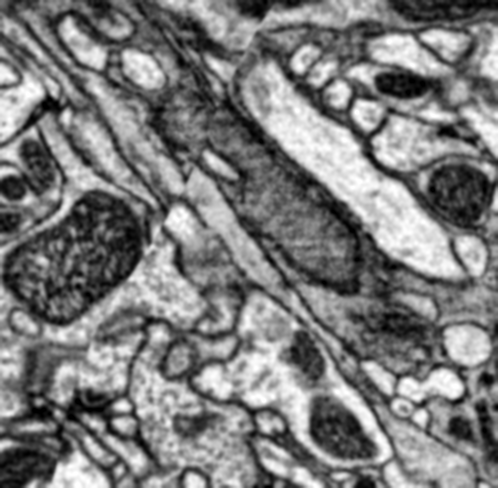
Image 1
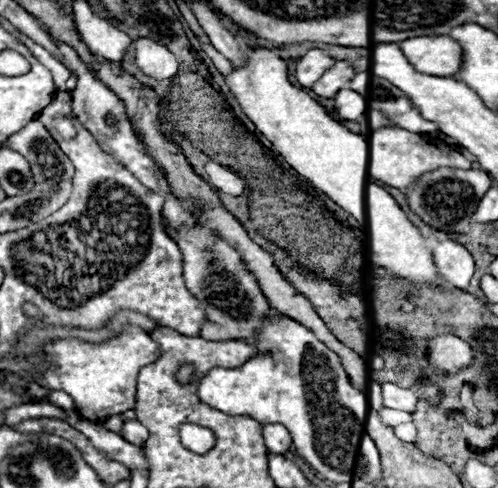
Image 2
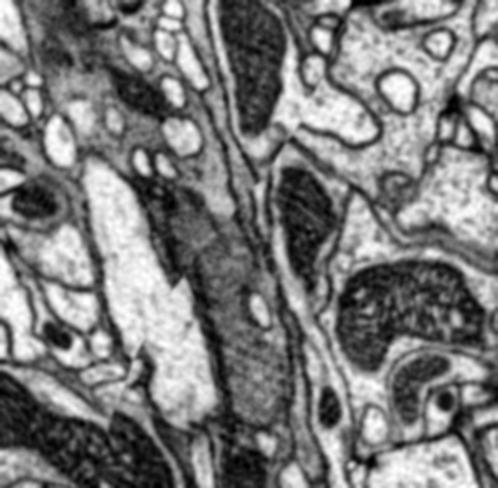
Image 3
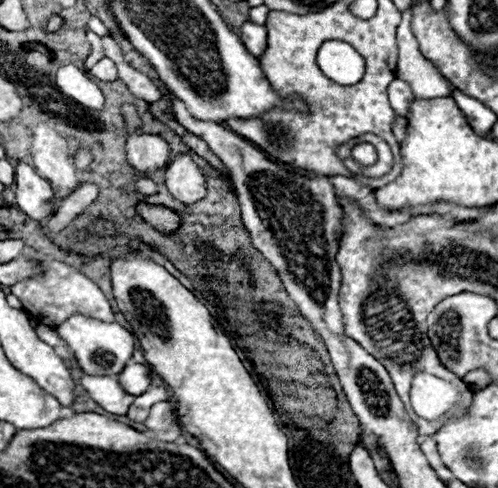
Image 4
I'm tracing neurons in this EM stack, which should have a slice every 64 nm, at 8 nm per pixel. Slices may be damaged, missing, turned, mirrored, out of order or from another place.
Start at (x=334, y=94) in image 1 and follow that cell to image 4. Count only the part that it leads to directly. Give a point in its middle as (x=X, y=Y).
(x=133, y=378)

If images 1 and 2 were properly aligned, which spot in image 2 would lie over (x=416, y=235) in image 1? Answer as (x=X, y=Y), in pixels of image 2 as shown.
(x=398, y=244)

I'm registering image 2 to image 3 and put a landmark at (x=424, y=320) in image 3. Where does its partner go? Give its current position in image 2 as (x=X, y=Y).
(x=64, y=242)

